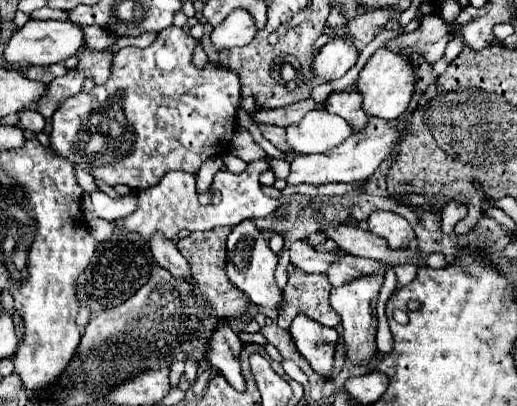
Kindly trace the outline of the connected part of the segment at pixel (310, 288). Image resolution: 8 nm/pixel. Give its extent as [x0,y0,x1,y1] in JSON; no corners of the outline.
[277,269,339,329]

